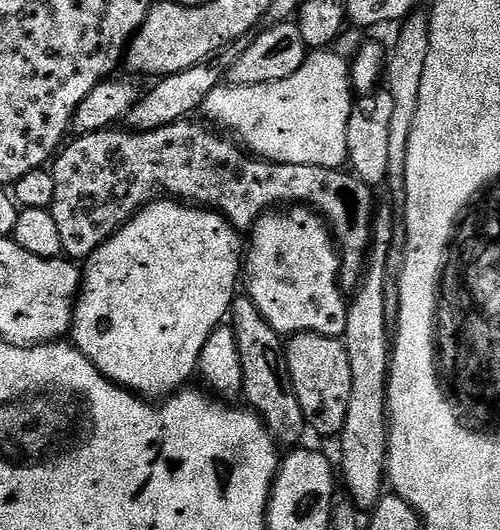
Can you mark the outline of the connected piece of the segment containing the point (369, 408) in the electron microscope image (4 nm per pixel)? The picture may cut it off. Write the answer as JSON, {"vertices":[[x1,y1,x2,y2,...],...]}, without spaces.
{"vertices":[[391,207,384,208,375,213,374,216,374,227,372,230,372,247,368,254,368,259,366,261,366,271,363,280,360,281,360,287,355,289,354,295,356,297,351,297,348,306,348,321,346,322,346,330,343,334,343,342,346,346,346,350,350,354,350,378,352,379,352,389,350,390,350,410,346,410,346,422,344,423,344,428,339,434,338,443,340,443,340,464,338,460,338,468,342,473,342,484,348,487,348,492,350,495,351,503,355,504,357,509,360,510,370,510,376,503,380,500,380,497,385,495,386,492,386,465,388,462,388,378,390,375,390,330,388,334,388,327,390,327,390,321,386,316,386,292,390,285,390,279,388,277,387,271,387,258,388,252,391,250,392,246,392,231,394,227,394,220,392,220,392,214,394,214]]}

